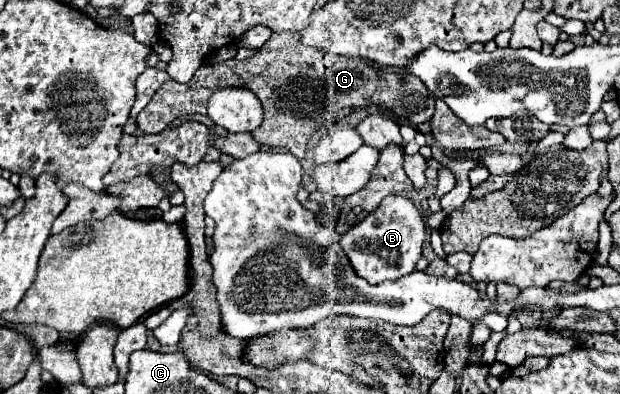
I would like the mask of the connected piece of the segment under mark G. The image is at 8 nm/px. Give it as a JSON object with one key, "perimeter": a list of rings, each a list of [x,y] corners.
{"perimeter":[[[272,33],[272,37],[250,59],[228,59],[216,65],[202,65],[194,73],[192,81],[184,85],[168,79],[136,117],[138,129],[142,133],[160,133],[168,127],[168,123],[182,115],[206,115],[206,103],[214,91],[244,87],[250,89],[264,105],[264,127],[254,129],[252,137],[260,145],[284,147],[302,161],[306,157],[306,141],[314,131],[324,125],[332,125],[362,107],[382,105],[398,117],[406,117],[414,125],[428,123],[433,117],[436,99],[416,75],[372,67],[364,59],[328,55],[324,51],[318,51],[318,63],[306,63],[304,55],[300,55],[300,59],[290,57],[290,51],[298,45],[298,33]]]}

